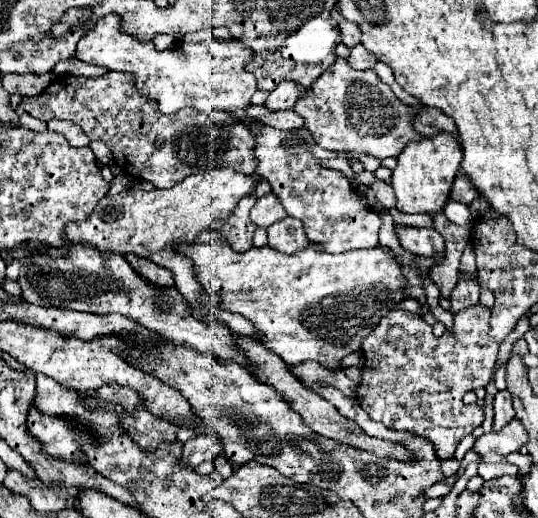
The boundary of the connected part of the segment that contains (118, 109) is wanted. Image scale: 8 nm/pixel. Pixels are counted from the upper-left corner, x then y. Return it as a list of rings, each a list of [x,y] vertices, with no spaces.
[[[108,71],[102,77],[56,77],[44,93],[38,97],[26,97],[20,107],[32,117],[48,123],[52,119],[68,119],[84,129],[88,139],[104,141],[116,165],[134,179],[152,181],[158,189],[168,189],[180,183],[190,173],[200,173],[214,167],[234,167],[236,171],[250,171],[258,181],[256,159],[252,159],[252,147],[256,141],[246,125],[232,115],[222,115],[220,123],[208,119],[208,115],[184,107],[176,115],[162,115],[152,103],[144,99],[132,87],[132,75],[120,75]]]

